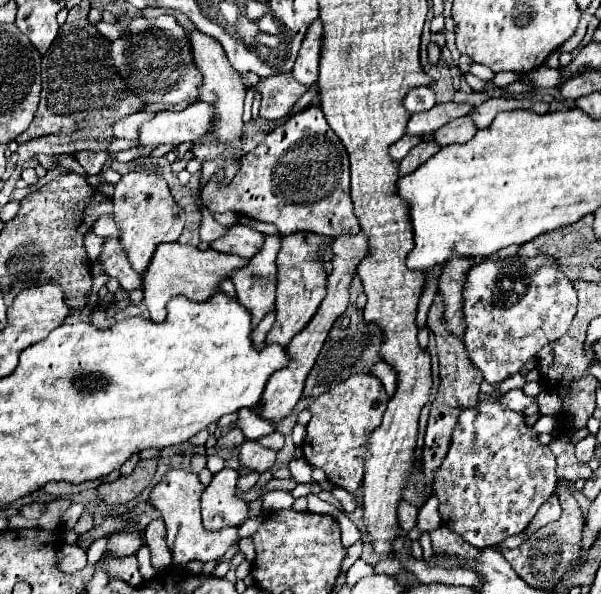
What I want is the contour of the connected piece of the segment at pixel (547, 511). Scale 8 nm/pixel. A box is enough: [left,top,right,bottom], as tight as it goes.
[525,495,561,535]

